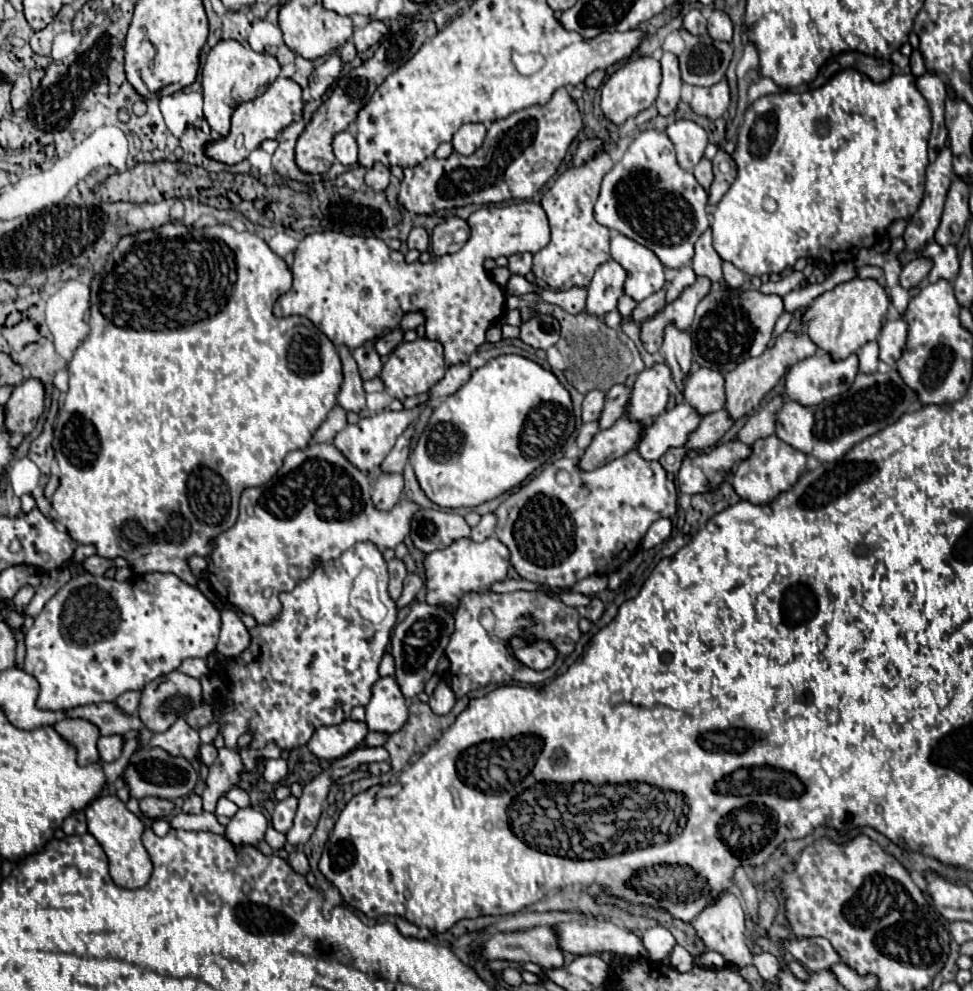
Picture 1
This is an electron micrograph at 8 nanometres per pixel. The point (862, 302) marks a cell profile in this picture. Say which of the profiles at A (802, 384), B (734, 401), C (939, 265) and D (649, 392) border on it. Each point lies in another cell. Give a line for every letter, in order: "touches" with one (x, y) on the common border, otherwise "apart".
A: touches (832, 355)
B: touches (812, 339)
C: apart
D: apart

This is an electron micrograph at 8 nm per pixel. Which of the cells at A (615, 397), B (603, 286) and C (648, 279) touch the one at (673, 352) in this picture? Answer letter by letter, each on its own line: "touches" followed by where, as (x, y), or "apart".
A: apart
B: apart
C: apart

